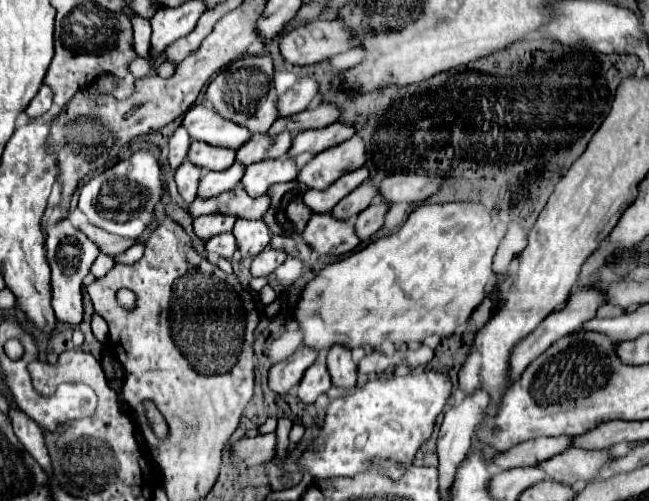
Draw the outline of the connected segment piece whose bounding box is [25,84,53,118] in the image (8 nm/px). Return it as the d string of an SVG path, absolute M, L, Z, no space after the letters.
M43 84L25 112L29 114L29 118L37 118L37 116L43 116L51 106L53 106L53 90L47 84Z

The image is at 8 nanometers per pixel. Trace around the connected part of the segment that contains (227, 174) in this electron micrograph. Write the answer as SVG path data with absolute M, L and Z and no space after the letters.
M233 162L233 166L229 170L205 172L201 178L201 184L199 184L199 196L211 198L221 192L227 192L241 182L243 174L245 174L245 166L241 162Z

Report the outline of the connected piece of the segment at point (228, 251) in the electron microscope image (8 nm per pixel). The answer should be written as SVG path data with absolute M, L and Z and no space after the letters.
M223 232L223 234L215 234L213 238L207 240L205 244L205 250L209 254L215 254L215 256L223 256L227 260L233 258L235 250L237 250L237 240L233 236L233 232Z

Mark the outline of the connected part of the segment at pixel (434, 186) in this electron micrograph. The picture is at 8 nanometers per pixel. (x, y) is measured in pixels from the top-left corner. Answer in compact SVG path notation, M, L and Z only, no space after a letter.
M393 174L381 180L381 196L389 202L423 202L433 190L439 190L443 178L431 178L425 174Z

